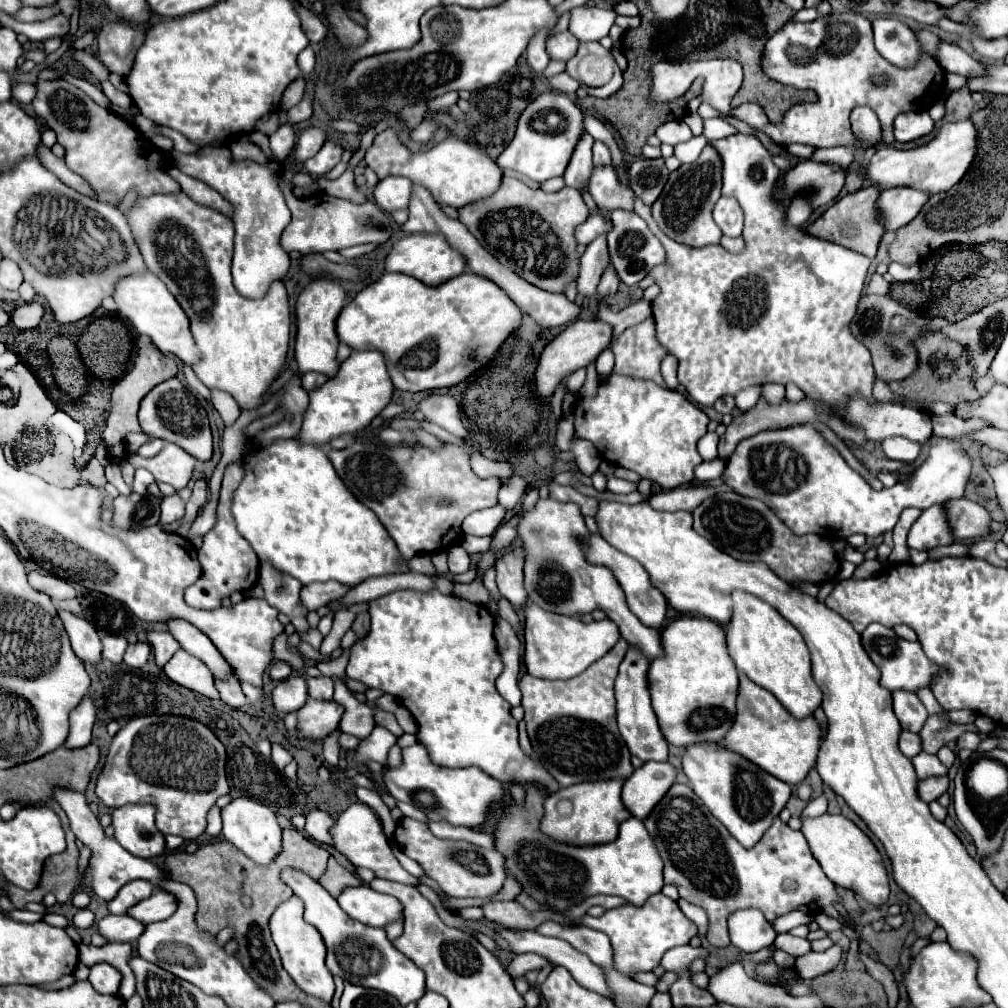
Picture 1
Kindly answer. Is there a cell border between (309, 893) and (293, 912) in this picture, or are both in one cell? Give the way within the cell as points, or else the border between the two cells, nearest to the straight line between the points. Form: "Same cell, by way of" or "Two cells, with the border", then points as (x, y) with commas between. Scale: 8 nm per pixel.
Two cells, with the border (293, 894), (304, 903), (305, 921), (313, 925), (323, 938), (324, 946), (326, 947), (326, 966), (333, 976)

